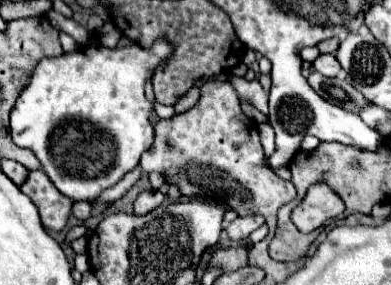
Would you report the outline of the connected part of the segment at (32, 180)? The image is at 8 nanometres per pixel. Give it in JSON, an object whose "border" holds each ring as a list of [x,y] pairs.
{"border":[[[30,171],[20,187],[40,211],[42,225],[50,231],[62,231],[70,219],[74,201],[64,197],[48,179],[44,171]]]}

